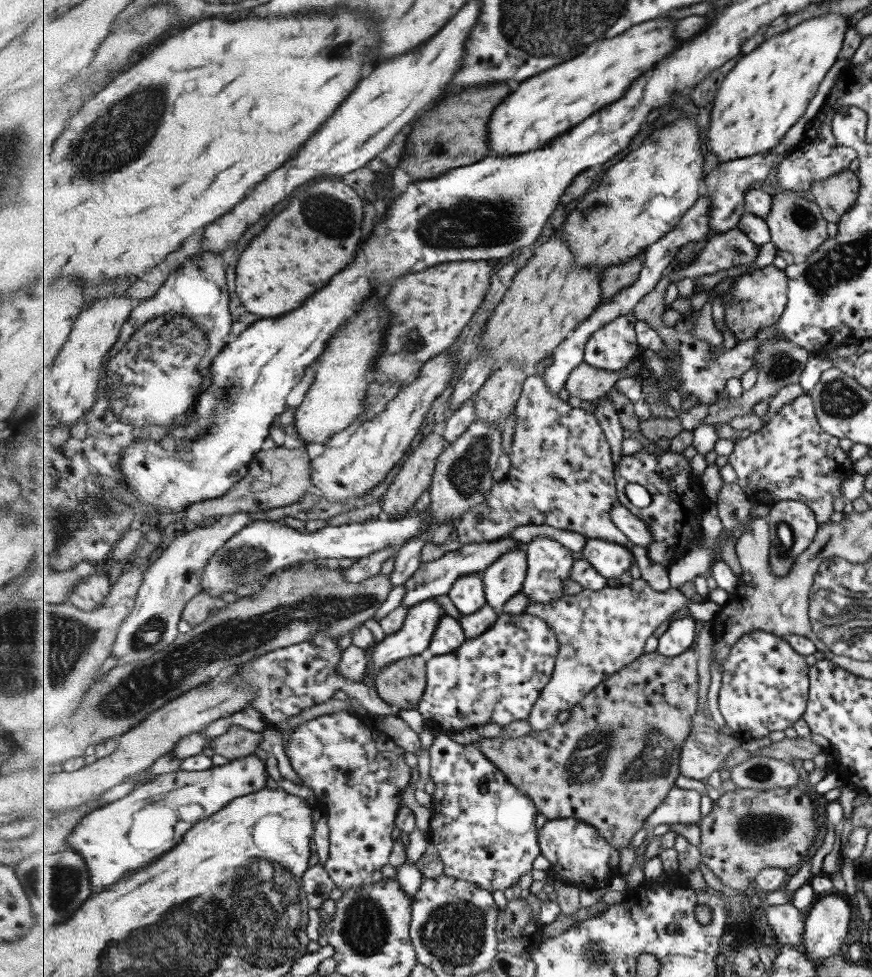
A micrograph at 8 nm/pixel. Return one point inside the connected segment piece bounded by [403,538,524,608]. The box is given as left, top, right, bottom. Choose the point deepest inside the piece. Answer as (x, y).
(436, 578)

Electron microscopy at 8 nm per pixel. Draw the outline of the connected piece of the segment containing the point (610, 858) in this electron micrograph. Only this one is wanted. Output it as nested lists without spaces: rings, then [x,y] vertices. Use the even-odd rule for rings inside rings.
[[[576,818],[552,820],[540,831],[543,855],[551,861],[554,874],[579,888],[609,887],[614,878],[622,875],[622,852],[601,834],[594,825]]]

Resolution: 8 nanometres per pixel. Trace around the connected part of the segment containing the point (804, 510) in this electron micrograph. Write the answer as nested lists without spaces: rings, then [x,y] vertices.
[[[799,500],[779,502],[771,509],[768,519],[772,526],[774,574],[780,578],[782,576],[786,578],[792,574],[792,568],[794,568],[794,564],[797,564],[798,558],[802,556],[804,550],[813,544],[821,526],[818,526],[814,510]]]

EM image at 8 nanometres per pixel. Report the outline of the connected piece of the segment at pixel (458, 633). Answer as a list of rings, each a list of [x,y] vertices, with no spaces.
[[[446,615],[438,624],[438,630],[436,630],[436,635],[429,649],[434,656],[452,654],[460,650],[468,639],[461,619]]]

